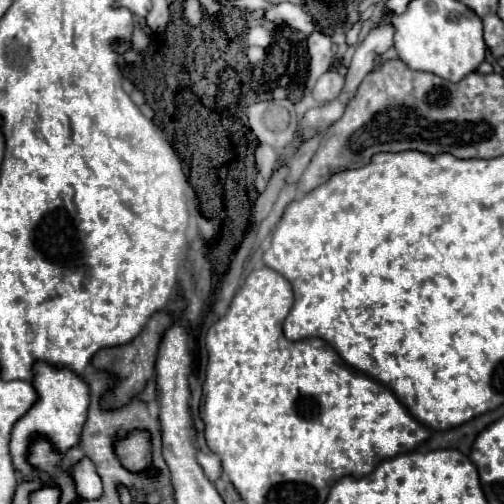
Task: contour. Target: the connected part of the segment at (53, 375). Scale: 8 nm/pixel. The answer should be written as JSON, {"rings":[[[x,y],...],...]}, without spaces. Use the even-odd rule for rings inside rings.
{"rings":[[[37,363],[35,365],[35,377],[33,385],[39,393],[39,401],[27,411],[25,417],[21,417],[11,433],[11,457],[13,465],[27,475],[27,479],[33,479],[33,467],[25,461],[27,459],[27,447],[31,443],[33,435],[43,435],[53,445],[65,453],[69,447],[79,443],[79,435],[83,429],[83,423],[87,419],[87,407],[89,407],[89,387],[83,383],[81,377],[77,377],[69,369],[55,369],[47,363]]]}

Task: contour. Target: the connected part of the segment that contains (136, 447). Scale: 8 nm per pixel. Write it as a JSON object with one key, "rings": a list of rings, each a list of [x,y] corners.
{"rings":[[[133,431],[117,443],[117,453],[129,471],[143,471],[151,463],[151,443],[145,431]]]}

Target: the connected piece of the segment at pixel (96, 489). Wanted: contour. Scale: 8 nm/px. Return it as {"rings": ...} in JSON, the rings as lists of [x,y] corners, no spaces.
{"rings":[[[81,459],[75,467],[71,467],[71,477],[77,483],[77,493],[83,499],[95,499],[101,495],[101,479],[91,463],[91,459]]]}

